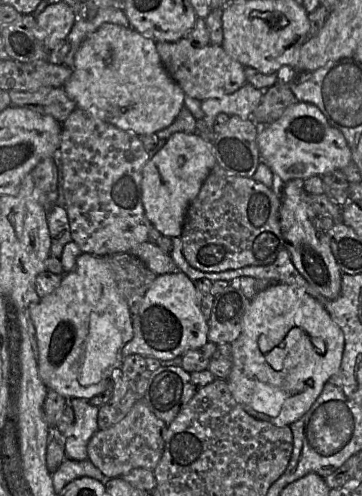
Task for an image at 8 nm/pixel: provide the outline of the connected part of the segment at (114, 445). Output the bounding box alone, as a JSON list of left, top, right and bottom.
[87,399,166,479]

